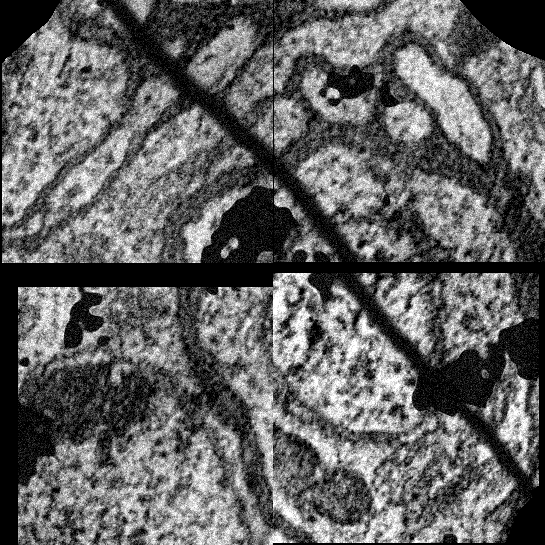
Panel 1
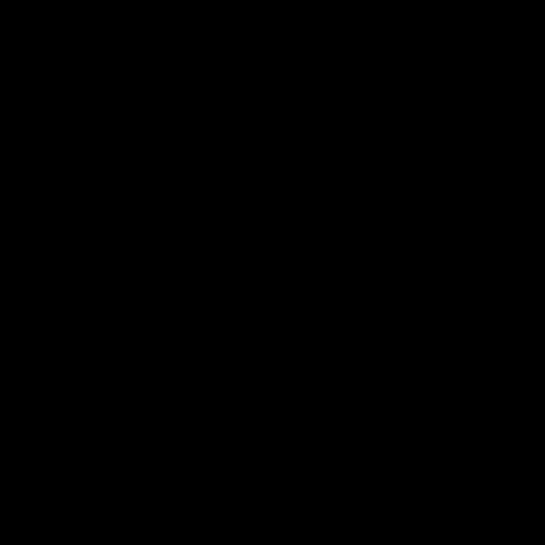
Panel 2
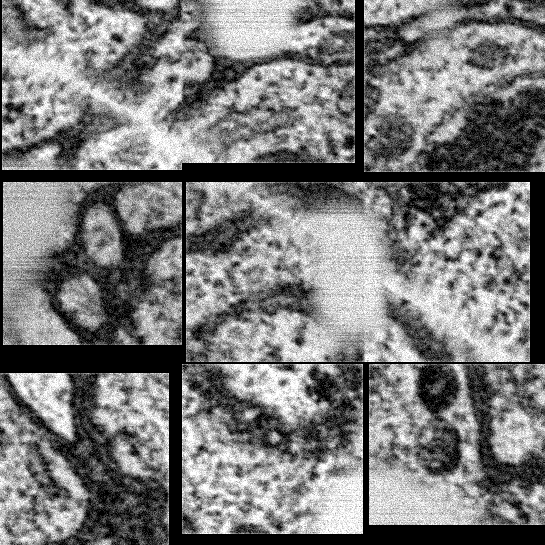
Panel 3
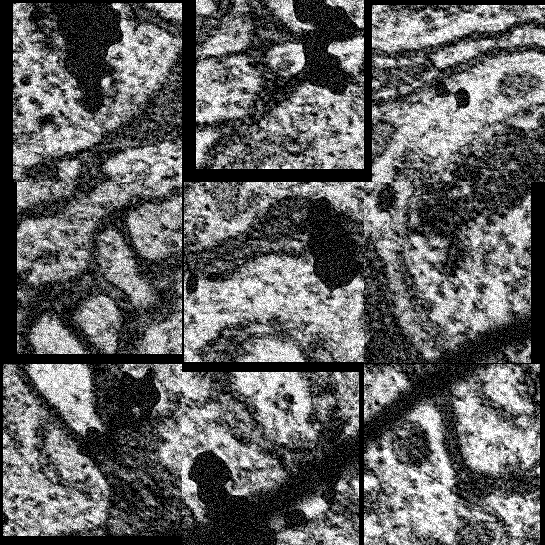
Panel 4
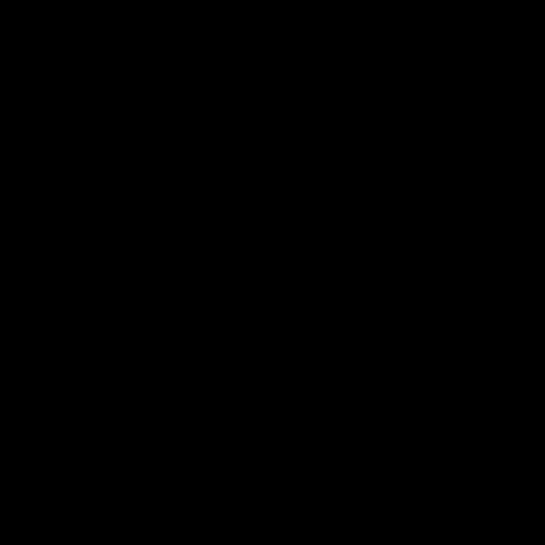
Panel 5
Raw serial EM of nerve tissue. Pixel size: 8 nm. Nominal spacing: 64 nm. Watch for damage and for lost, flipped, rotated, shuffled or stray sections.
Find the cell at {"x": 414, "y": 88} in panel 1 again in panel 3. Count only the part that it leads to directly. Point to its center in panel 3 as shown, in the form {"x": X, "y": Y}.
{"x": 41, "y": 380}

